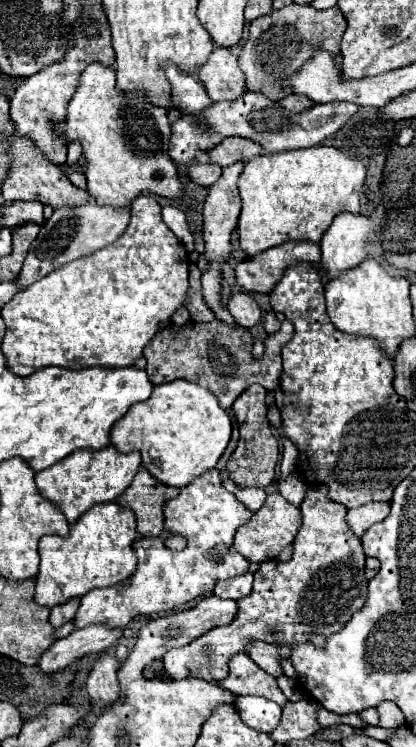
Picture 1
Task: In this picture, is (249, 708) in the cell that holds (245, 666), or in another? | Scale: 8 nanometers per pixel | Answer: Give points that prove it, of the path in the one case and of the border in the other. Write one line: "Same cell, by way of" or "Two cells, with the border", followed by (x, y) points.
Two cells, with the border (237, 696), (261, 696), (264, 698), (268, 698), (268, 700), (272, 700), (272, 702), (276, 702), (278, 706), (282, 707)

